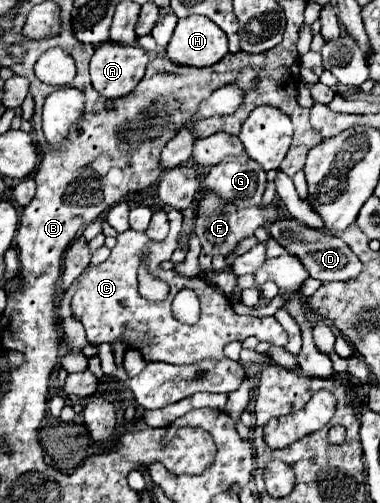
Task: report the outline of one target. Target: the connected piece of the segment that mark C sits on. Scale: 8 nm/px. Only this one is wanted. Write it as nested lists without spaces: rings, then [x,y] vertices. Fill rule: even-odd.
[[[169,212],[171,230],[165,240],[153,242],[145,236],[145,232],[137,232],[133,228],[117,234],[117,244],[111,250],[111,256],[89,270],[89,274],[81,280],[79,290],[73,294],[71,312],[85,326],[89,344],[113,342],[117,338],[127,344],[135,344],[135,348],[143,350],[145,360],[159,360],[167,364],[195,364],[201,360],[223,360],[223,348],[231,340],[245,340],[247,336],[257,336],[261,342],[271,342],[273,346],[287,344],[287,332],[277,322],[275,316],[239,316],[233,312],[231,302],[225,296],[219,296],[205,280],[201,278],[181,278],[173,270],[159,270],[161,262],[171,258],[171,252],[177,246],[177,234],[181,230],[181,212]],[[137,256],[139,262],[149,266],[149,272],[169,284],[169,296],[163,302],[145,300],[137,292]],[[127,272],[127,274],[125,274]],[[181,288],[191,288],[199,296],[201,302],[201,318],[195,326],[181,324],[171,314],[171,300]],[[131,328],[131,330],[127,330]]]

